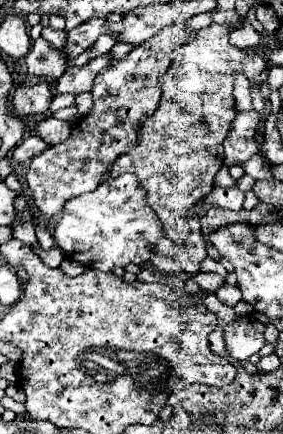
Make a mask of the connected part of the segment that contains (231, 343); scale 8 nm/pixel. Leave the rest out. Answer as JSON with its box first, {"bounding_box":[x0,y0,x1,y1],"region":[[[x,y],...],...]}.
{"bounding_box":[224,318,264,360],"region":[[[252,318],[234,320],[224,330],[226,340],[226,352],[236,360],[246,360],[252,354],[256,354],[264,344],[264,324]]]}

